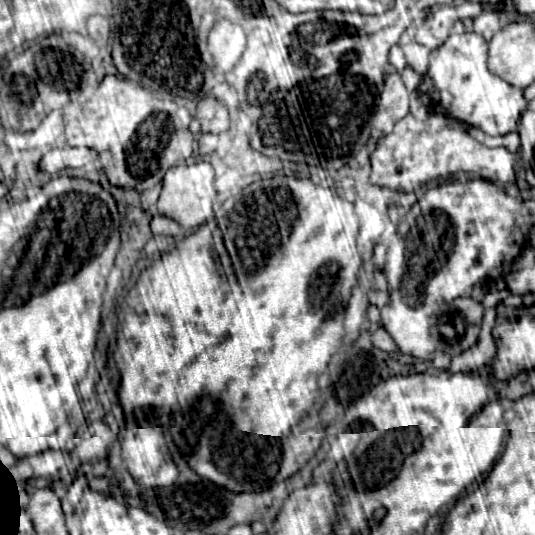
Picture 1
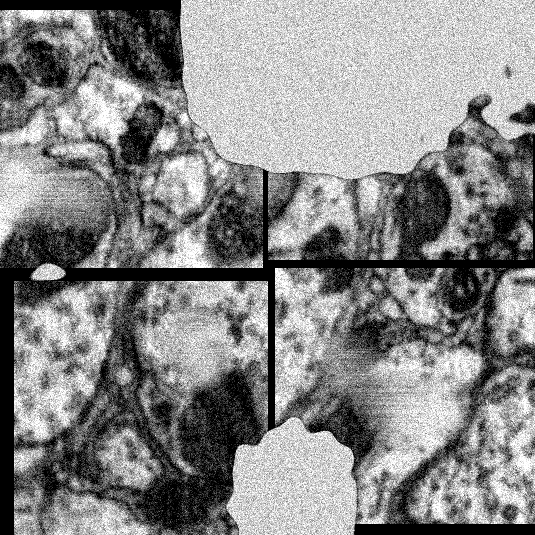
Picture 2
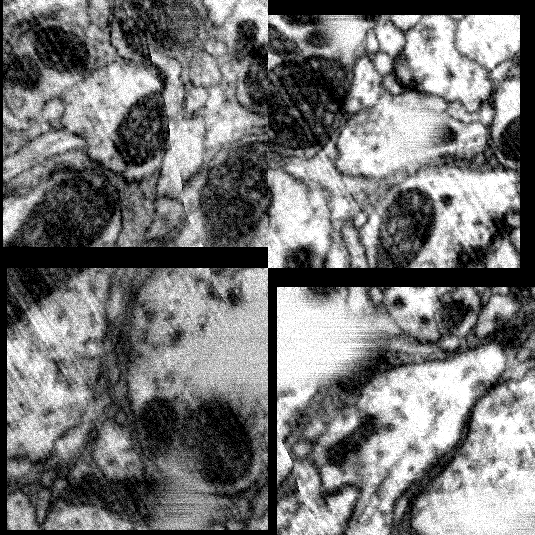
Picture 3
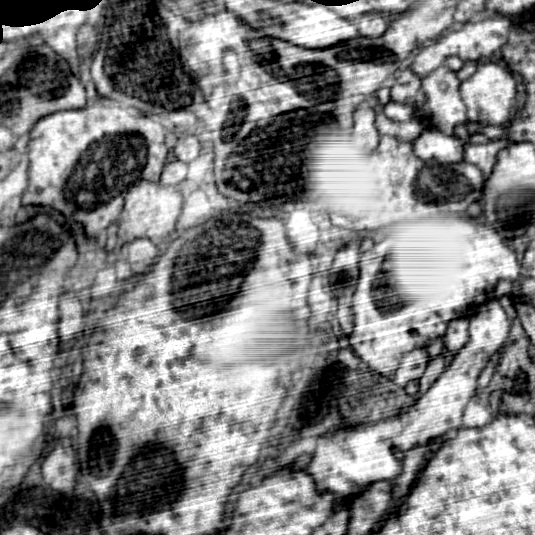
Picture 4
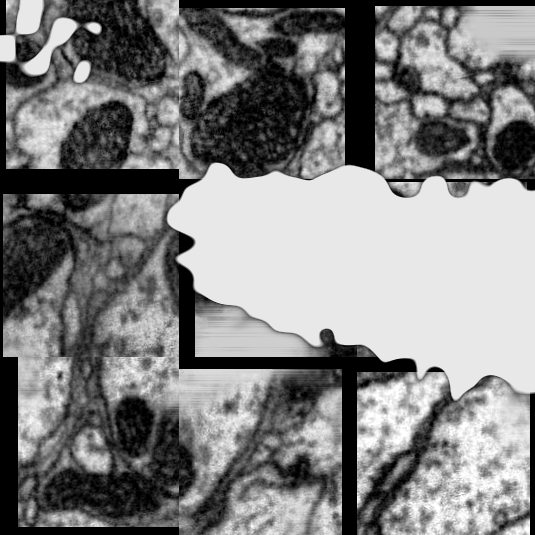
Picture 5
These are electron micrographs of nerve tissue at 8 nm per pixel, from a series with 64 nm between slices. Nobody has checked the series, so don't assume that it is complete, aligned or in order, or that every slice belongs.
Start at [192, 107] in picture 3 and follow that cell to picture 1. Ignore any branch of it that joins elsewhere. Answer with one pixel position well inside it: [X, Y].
[208, 142]

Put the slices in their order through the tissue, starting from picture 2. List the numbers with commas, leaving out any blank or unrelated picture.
2, 1, 3, 5, 4

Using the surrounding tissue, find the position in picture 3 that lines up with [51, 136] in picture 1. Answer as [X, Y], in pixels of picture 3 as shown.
[53, 117]

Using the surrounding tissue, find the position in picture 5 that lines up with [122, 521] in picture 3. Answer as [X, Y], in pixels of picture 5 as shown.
[103, 518]

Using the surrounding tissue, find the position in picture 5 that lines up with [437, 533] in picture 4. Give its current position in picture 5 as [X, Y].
[451, 494]

